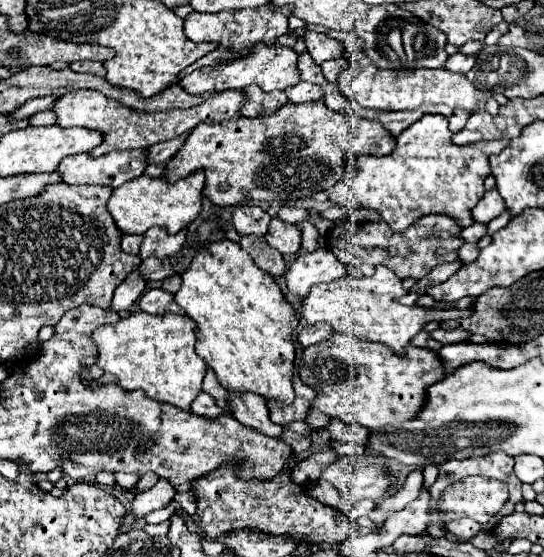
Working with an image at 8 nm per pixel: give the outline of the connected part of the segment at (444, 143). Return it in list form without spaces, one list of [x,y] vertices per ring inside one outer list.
[[[428,113],[396,137],[396,147],[390,155],[348,155],[344,177],[328,191],[328,199],[344,207],[360,203],[360,209],[376,211],[394,231],[404,231],[430,213],[444,213],[454,217],[462,227],[468,227],[474,223],[472,207],[484,195],[484,179],[490,173],[488,157],[490,153],[500,153],[508,141],[454,145],[450,139],[448,119]]]

